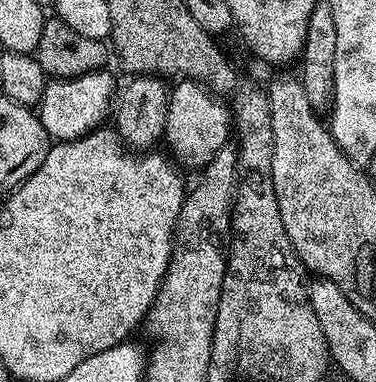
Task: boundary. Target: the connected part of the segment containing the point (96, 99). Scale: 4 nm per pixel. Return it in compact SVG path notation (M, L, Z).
M97 69L94 73L79 77L47 80L46 90L36 106L36 112L46 133L55 142L75 141L85 133L93 133L105 122L102 120L105 119L106 112L108 112L107 117L111 112L115 97L116 85L114 89L113 75L106 69Z

